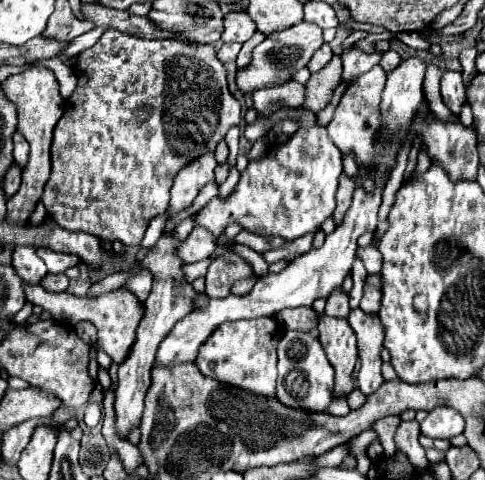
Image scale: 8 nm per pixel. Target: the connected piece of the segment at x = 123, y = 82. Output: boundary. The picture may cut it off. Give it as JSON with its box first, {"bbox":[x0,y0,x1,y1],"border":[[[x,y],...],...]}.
{"bbox":[43,30,241,246],"border":[[[107,30],[99,42],[89,48],[83,50],[77,58],[75,58],[75,66],[73,66],[75,74],[77,74],[77,88],[75,92],[69,96],[69,100],[65,102],[65,112],[59,120],[59,124],[55,126],[53,132],[53,144],[51,144],[51,176],[45,184],[45,192],[43,192],[43,204],[47,208],[47,214],[65,230],[71,232],[87,232],[87,234],[95,234],[107,242],[113,240],[121,240],[127,246],[137,246],[143,240],[143,234],[149,226],[149,220],[161,212],[167,210],[167,202],[169,202],[169,188],[171,188],[171,178],[193,158],[215,150],[215,146],[219,144],[219,140],[225,138],[227,130],[235,124],[241,122],[241,106],[239,102],[231,96],[229,88],[227,88],[227,70],[225,66],[217,60],[217,52],[213,46],[205,44],[205,46],[191,46],[191,44],[183,44],[177,40],[147,40],[147,38],[139,38],[139,36],[131,36],[125,32],[117,32],[117,30]]]}

